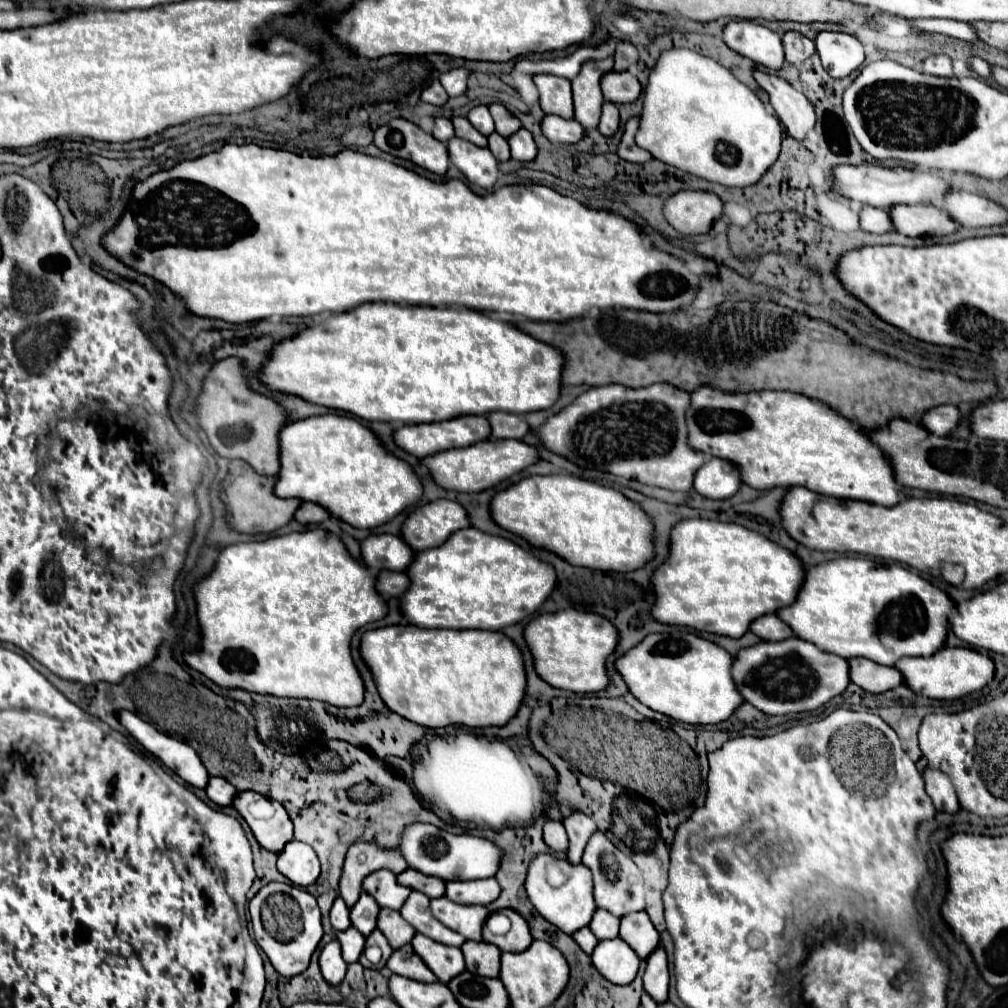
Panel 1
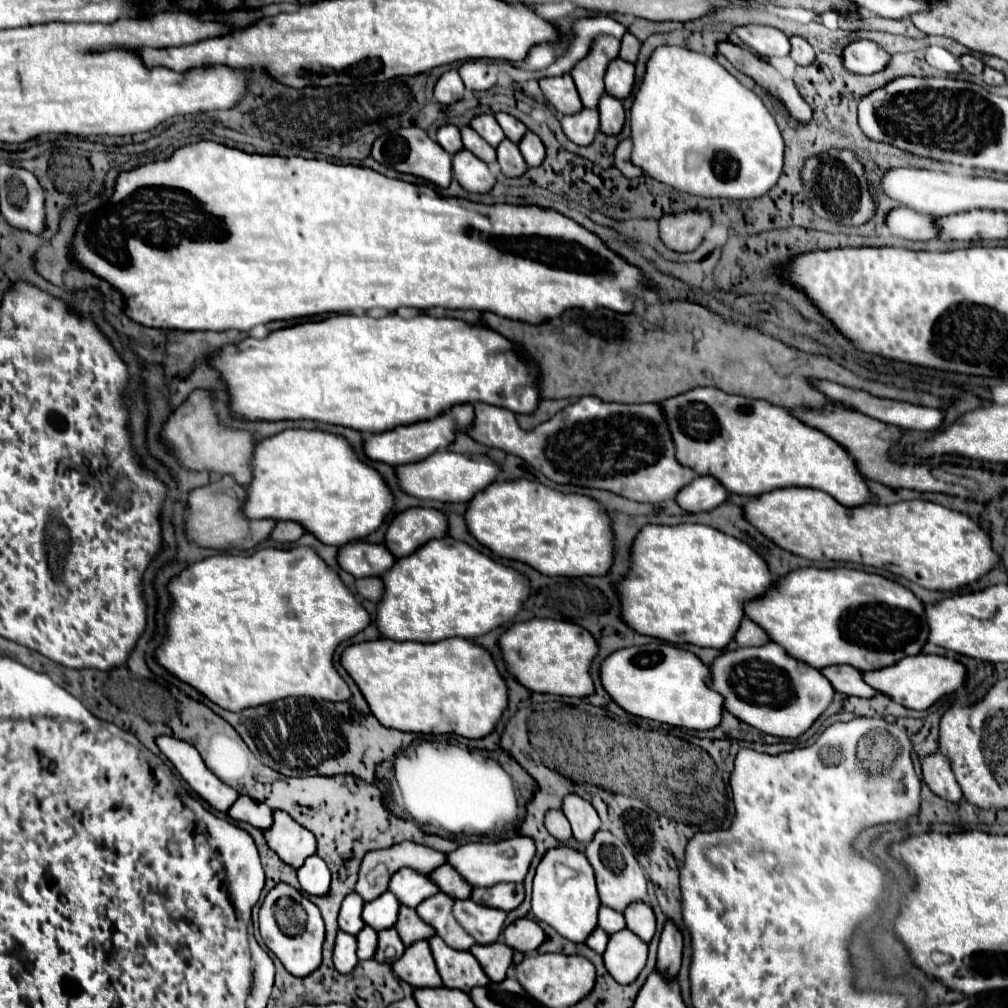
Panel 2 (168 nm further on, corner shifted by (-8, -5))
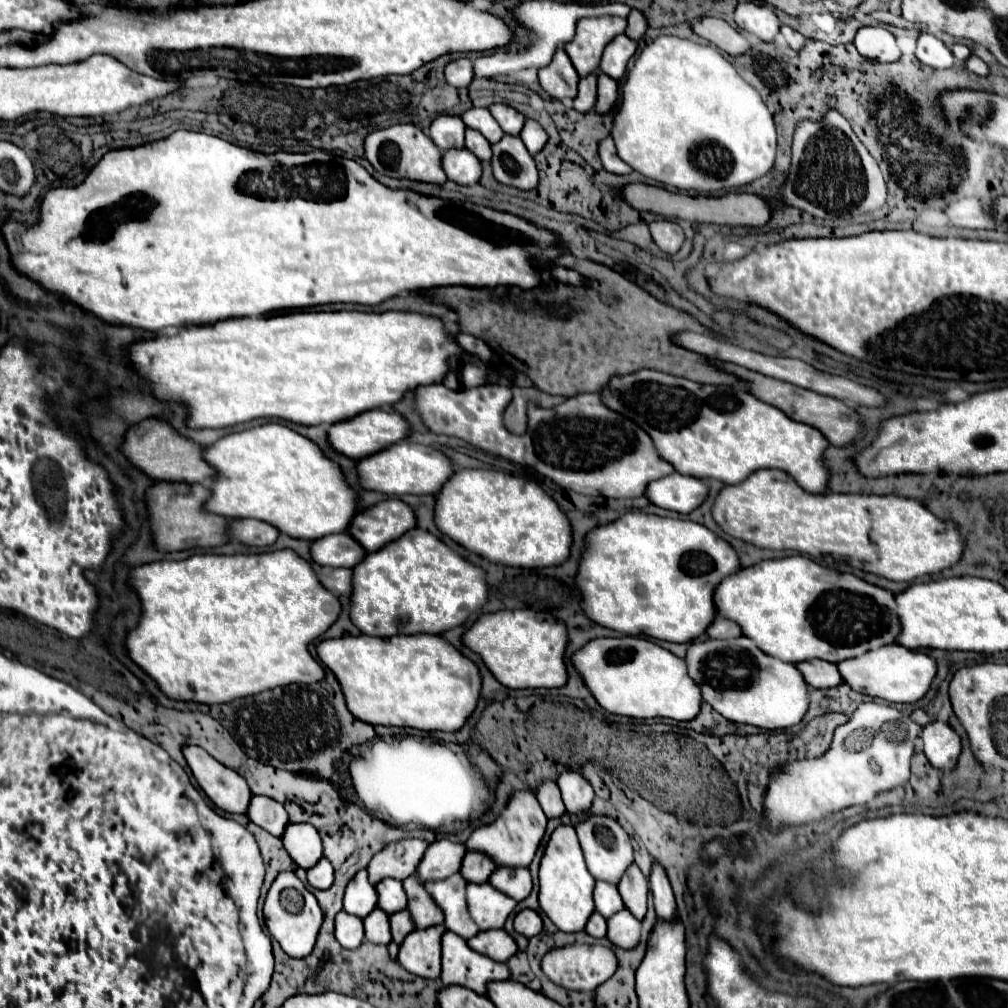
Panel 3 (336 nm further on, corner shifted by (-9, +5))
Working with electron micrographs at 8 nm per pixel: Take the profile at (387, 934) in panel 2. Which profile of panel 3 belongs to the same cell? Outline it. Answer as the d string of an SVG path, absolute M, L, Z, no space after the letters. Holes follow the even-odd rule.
M399 911L399 913L393 913L389 915L389 923L391 923L391 935L393 935L393 941L397 945L401 945L401 941L413 931L413 921L409 917L409 911Z

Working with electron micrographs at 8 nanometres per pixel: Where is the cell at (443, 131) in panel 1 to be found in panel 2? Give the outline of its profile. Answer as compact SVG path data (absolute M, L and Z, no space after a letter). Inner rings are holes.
M442 125L436 133L436 141L438 145L448 151L450 155L458 153L462 149L462 141L460 141L460 129L456 125Z

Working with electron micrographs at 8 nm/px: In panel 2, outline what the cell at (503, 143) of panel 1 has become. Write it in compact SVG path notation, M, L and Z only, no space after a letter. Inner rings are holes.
M504 139L500 145L498 145L498 163L500 163L500 171L506 175L506 177L522 177L528 169L520 149L516 143L512 143L510 139Z

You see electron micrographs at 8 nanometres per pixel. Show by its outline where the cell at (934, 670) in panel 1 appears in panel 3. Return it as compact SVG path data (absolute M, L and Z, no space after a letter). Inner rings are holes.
M887 645L877 651L869 651L867 655L841 661L839 669L841 669L841 677L845 677L845 683L851 685L853 689L859 689L859 693L881 697L893 703L919 701L931 689L931 683L937 675L937 665L933 657L919 651L911 651L901 645Z

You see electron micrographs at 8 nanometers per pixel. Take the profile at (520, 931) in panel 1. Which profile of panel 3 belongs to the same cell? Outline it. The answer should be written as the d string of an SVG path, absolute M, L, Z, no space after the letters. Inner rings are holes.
M523 909L523 911L519 911L517 917L515 917L515 931L521 933L521 935L525 935L527 939L529 939L529 937L535 937L535 935L541 931L541 927L543 927L541 917L539 917L539 913L533 911L533 909Z

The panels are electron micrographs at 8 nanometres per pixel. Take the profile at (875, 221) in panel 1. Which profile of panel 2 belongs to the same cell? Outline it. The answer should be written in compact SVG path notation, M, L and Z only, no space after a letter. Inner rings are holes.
M898 207L890 211L886 225L892 235L910 239L910 241L930 241L940 237L940 227L936 227L934 215L922 215L920 211L912 211L908 207Z

